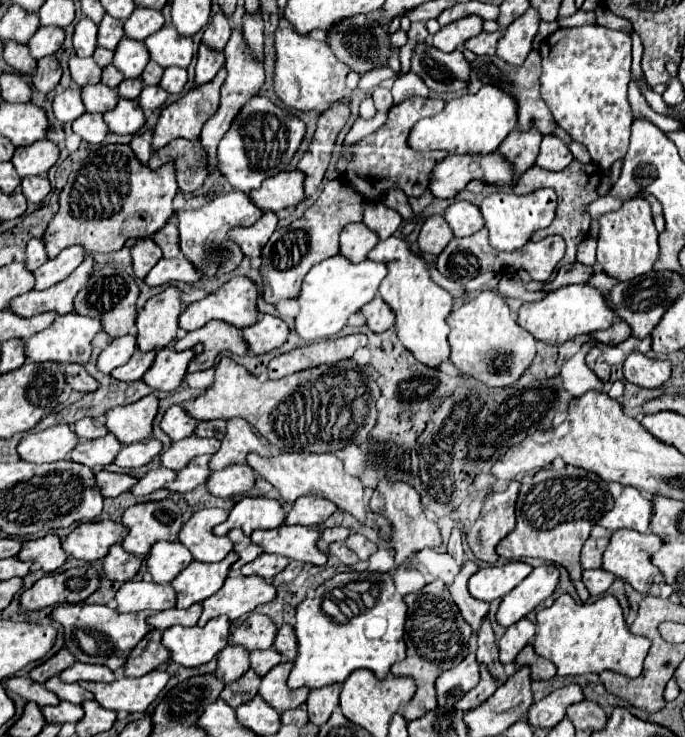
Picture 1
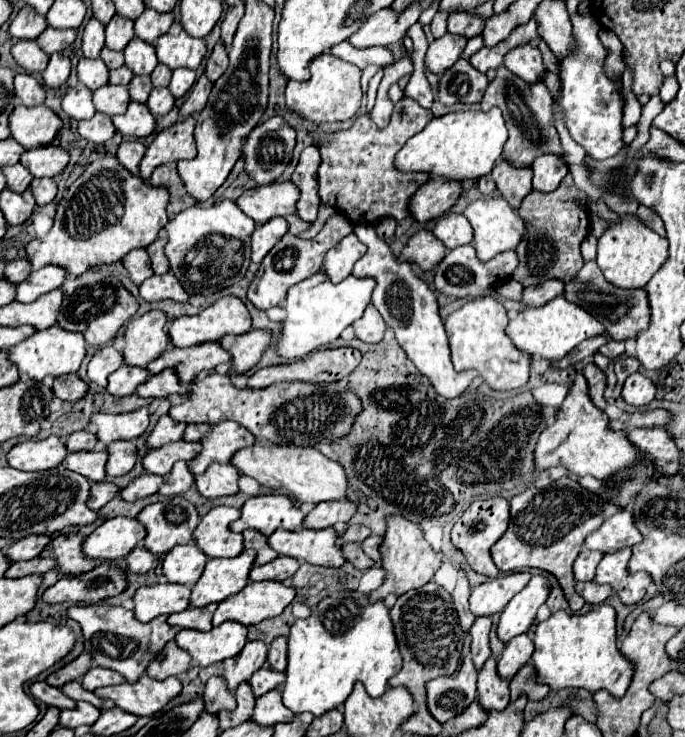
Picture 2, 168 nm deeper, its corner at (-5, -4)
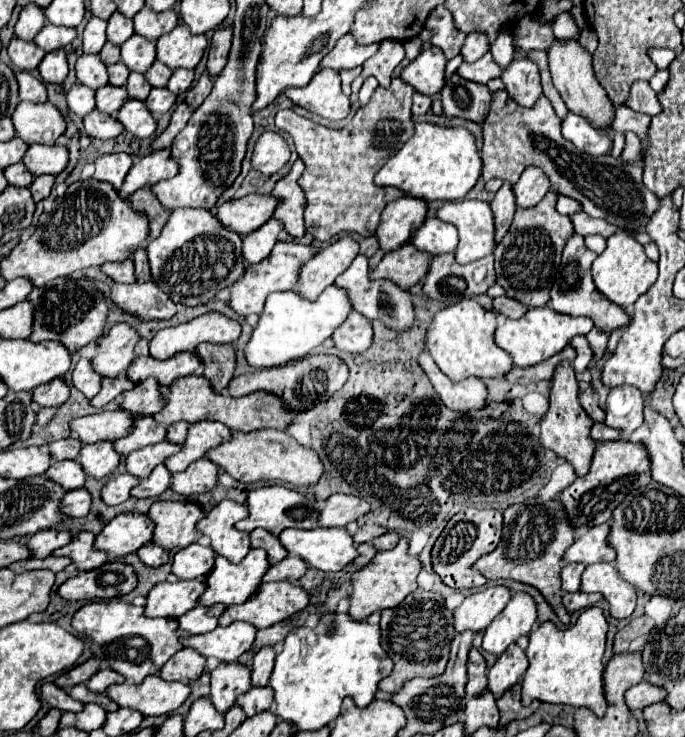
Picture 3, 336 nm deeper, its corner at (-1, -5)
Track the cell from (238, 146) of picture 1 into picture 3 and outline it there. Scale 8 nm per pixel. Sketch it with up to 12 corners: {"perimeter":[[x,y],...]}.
{"perimeter":[[265,130],[253,148],[251,168],[273,176],[285,166],[281,134]]}

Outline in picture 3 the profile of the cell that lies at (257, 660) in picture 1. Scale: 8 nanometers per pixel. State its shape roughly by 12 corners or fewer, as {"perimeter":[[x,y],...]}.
{"perimeter":[[271,686],[251,688],[237,704],[247,716],[271,706]]}

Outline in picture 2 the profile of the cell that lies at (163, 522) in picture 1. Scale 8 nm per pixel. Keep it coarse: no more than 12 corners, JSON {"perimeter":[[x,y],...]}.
{"perimeter":[[175,495],[145,507],[145,547],[163,557],[193,541],[197,509]]}

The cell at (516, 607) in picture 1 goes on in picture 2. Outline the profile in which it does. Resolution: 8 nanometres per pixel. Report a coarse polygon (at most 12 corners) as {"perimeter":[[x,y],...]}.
{"perimeter":[[531,577],[503,609],[497,637],[527,633],[547,601],[549,581]]}

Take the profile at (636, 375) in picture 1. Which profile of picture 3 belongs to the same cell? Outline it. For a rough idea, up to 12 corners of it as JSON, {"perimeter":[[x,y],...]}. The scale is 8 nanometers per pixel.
{"perimeter":[[611,388],[607,426],[623,430],[623,440],[643,422],[639,388]]}

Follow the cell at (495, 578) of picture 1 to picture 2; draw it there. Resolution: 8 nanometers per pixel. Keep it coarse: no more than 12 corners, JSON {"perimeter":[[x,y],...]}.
{"perimeter":[[509,573],[473,587],[471,613],[491,617],[527,585]]}

